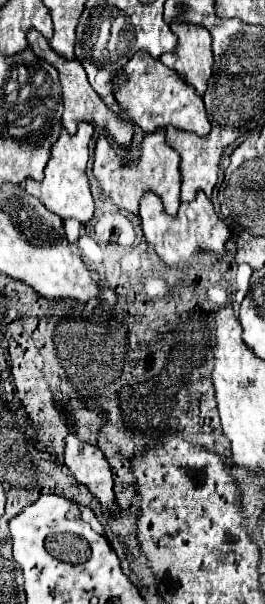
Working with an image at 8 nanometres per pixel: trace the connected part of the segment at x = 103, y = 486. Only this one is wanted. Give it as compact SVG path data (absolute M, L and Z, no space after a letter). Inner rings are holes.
M69 434L65 440L65 464L73 478L89 488L89 492L101 502L109 516L115 516L119 506L113 496L113 474L103 452L93 444L81 442L75 434Z

